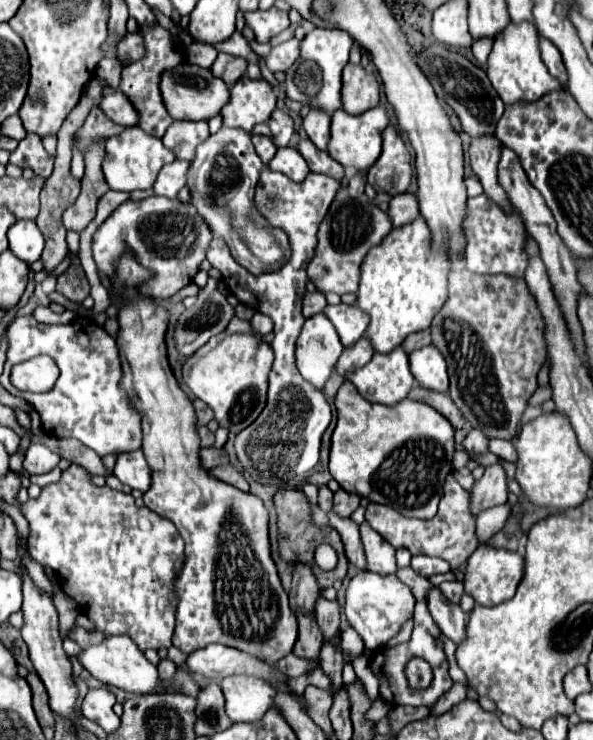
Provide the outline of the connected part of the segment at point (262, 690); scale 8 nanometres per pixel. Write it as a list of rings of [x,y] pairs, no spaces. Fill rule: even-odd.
[[[229,675],[221,681],[225,695],[225,709],[233,723],[259,721],[269,707],[277,691],[263,679],[251,675]]]

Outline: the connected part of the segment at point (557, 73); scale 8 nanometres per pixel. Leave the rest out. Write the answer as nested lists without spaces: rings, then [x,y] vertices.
[[[541,37],[539,39],[539,45],[541,45],[541,59],[545,63],[545,67],[549,69],[549,73],[553,77],[557,77],[563,85],[567,83],[567,71],[565,71],[565,65],[561,61],[561,53],[557,51],[557,47],[553,47],[553,43],[549,43],[549,39]]]

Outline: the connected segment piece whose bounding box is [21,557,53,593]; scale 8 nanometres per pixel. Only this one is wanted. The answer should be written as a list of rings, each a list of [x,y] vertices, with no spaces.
[[[22,557],[21,562],[25,563],[25,567],[27,567],[27,571],[29,571],[29,575],[31,575],[31,579],[41,587],[41,589],[45,589],[47,593],[51,593],[53,591],[53,587],[51,587],[51,583],[49,583],[49,579],[45,577],[45,573],[43,573],[43,569],[41,569],[41,565],[37,565],[37,563],[31,563],[29,558]]]

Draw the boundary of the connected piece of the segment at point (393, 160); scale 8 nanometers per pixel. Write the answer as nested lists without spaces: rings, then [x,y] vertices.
[[[387,127],[383,131],[383,151],[375,165],[369,169],[369,185],[377,193],[399,195],[405,193],[411,183],[413,167],[411,167],[411,153],[403,143],[401,135],[395,127]]]

